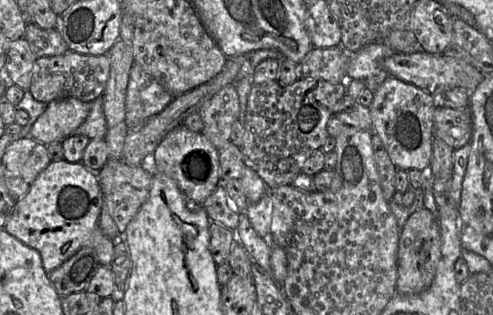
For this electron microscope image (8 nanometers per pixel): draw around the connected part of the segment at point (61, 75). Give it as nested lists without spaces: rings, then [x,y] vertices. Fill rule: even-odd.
[[[67,51],[63,55],[36,59],[28,91],[33,99],[45,104],[64,98],[92,102],[102,96],[109,73],[110,60],[107,55],[91,56]]]

